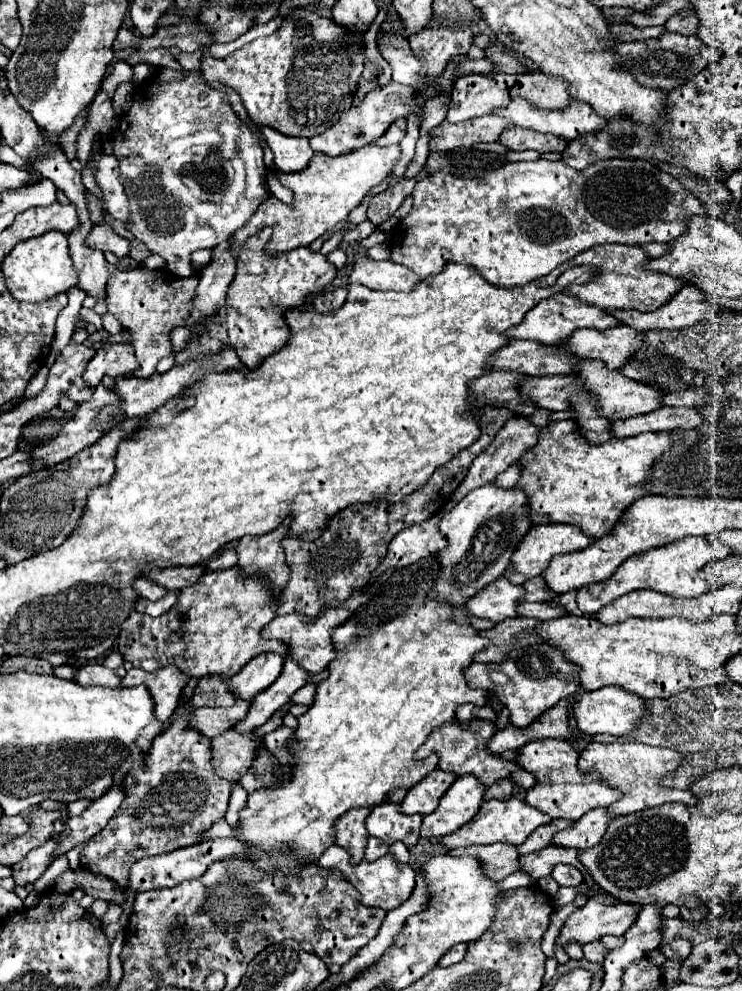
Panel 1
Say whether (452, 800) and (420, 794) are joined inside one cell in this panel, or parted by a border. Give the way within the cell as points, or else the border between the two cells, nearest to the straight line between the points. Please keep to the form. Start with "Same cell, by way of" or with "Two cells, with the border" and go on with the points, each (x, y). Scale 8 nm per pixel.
Two cells, with the border (424, 816), (430, 815), (435, 812), (435, 809), (438, 809), (440, 800), (451, 788), (451, 785), (454, 784), (456, 778)

